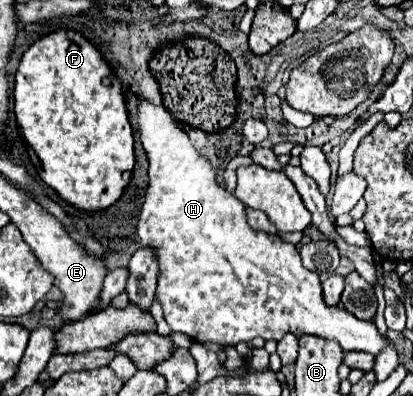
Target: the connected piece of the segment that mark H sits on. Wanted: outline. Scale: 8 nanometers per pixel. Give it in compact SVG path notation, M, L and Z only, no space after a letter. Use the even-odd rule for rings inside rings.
M142 101L140 107L138 107L138 129L140 129L140 139L142 139L142 145L144 145L144 151L148 155L148 161L150 161L150 167L148 167L148 175L150 175L150 185L146 189L146 201L142 205L142 213L140 213L140 219L138 219L138 225L136 225L136 235L140 239L140 243L144 247L156 247L158 249L158 261L160 261L160 275L158 275L158 289L156 289L156 297L160 299L162 303L162 309L164 309L164 319L166 323L170 325L172 331L180 331L180 333L186 333L192 341L196 343L204 343L204 341L212 341L212 343L220 343L220 345L238 345L240 341L246 341L250 343L256 335L262 337L262 339L276 339L280 341L288 331L294 333L294 335L304 335L304 333L310 333L310 335L318 335L318 337L324 337L324 339L332 339L332 341L338 341L340 347L344 351L366 351L366 353L372 353L372 355L378 355L382 349L386 347L394 347L394 341L390 341L388 337L384 337L378 327L374 325L374 321L360 321L358 317L354 317L350 311L342 309L342 307L328 307L324 303L324 297L322 297L322 289L320 289L320 279L314 271L308 271L302 261L300 261L300 255L298 255L298 249L296 245L292 243L286 243L282 241L278 235L268 235L264 231L254 231L248 223L246 223L246 213L244 213L244 205L232 195L228 193L226 189L222 189L218 183L216 183L216 173L212 169L212 165L196 151L196 147L190 143L190 139L180 131L180 125L178 121L164 109L164 107L158 107L150 101Z

